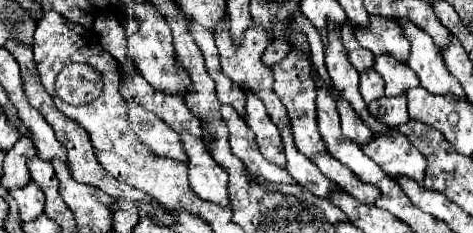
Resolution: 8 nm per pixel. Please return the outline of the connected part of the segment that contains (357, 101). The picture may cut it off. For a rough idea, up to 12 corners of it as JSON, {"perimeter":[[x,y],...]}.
{"perimeter":[[329,27],[325,65],[341,97],[373,133],[379,125],[359,93],[359,73],[347,61],[339,33]]}

